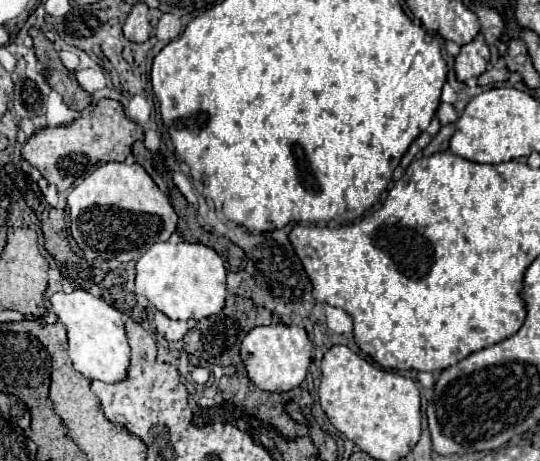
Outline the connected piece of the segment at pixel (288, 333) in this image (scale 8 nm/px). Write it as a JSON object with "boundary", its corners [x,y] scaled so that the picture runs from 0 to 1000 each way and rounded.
{"boundary":[[[524,701],[472,709],[465,714],[446,744],[446,783],[454,787],[461,822],[487,848],[535,848],[550,839],[576,787],[576,740],[561,709],[535,709]]]}

